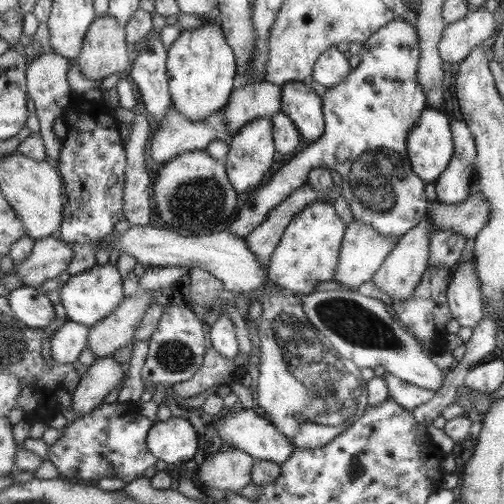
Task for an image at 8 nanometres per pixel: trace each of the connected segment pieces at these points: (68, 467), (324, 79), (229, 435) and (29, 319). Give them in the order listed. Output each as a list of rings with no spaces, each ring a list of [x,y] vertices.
[[[119,400],[103,403],[91,414],[68,424],[61,437],[49,446],[47,458],[67,480],[119,478],[127,484],[143,478],[147,468],[157,464],[158,458],[147,444],[147,434],[155,423],[141,414],[138,403],[121,403]]]
[[[332,47],[318,59],[314,67],[313,80],[326,89],[331,89],[344,82],[353,70],[349,64],[349,58],[336,47]]]
[[[241,409],[237,412],[226,411],[222,420],[216,422],[218,435],[222,439],[224,447],[234,447],[247,454],[251,454],[255,459],[285,463],[295,452],[296,446],[285,434],[278,429],[272,420],[267,416],[259,416],[255,410]]]
[[[23,285],[7,297],[15,314],[31,329],[47,329],[57,318],[53,302],[40,288]]]

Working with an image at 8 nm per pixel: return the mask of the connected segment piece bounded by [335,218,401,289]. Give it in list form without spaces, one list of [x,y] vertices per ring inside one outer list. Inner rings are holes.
[[[355,218],[351,223],[348,224],[348,229],[346,230],[346,237],[343,241],[343,246],[341,249],[341,258],[339,265],[337,265],[337,273],[335,273],[335,281],[340,282],[344,288],[356,289],[369,282],[373,281],[373,278],[383,263],[385,259],[391,254],[391,251],[397,247],[399,239],[395,236],[385,236],[381,232],[377,232],[371,224],[363,222],[363,220],[356,220]]]

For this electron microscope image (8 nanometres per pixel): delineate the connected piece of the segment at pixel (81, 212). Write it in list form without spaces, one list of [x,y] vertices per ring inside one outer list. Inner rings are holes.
[[[74,94],[63,114],[68,128],[64,148],[58,158],[58,169],[66,183],[65,220],[58,235],[75,249],[75,258],[67,272],[72,276],[83,274],[97,264],[95,249],[99,239],[113,233],[115,224],[125,218],[126,170],[128,156],[126,142],[121,139],[120,122],[111,115],[103,102],[87,101]]]

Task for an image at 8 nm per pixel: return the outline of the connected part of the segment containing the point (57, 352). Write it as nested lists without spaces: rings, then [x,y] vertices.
[[[74,321],[66,322],[52,338],[52,356],[61,364],[73,364],[89,348],[91,327]]]

